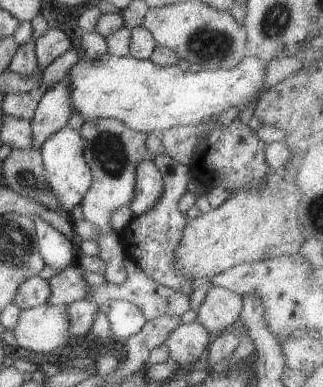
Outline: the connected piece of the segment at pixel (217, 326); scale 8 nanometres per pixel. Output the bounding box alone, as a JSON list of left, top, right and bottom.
[196,286,243,337]

